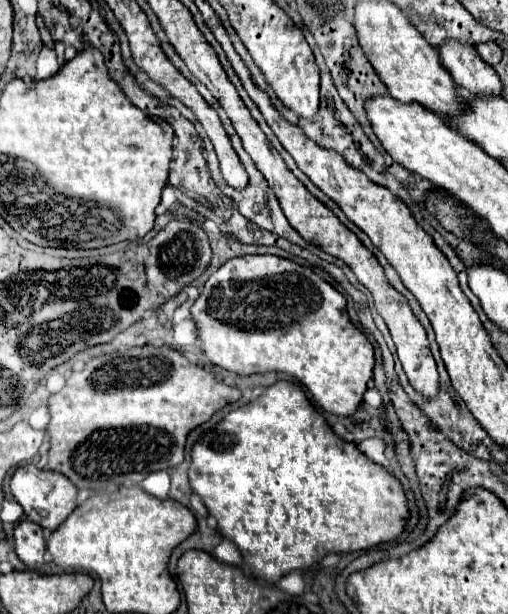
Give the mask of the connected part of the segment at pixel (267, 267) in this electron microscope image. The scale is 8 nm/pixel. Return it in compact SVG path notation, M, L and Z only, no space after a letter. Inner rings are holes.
M240 256L228 260L204 284L200 298L192 306L206 358L240 376L284 372L298 378L314 400L336 416L350 416L358 410L368 380L374 370L374 348L352 324L346 312L346 298L310 268L280 256Z

